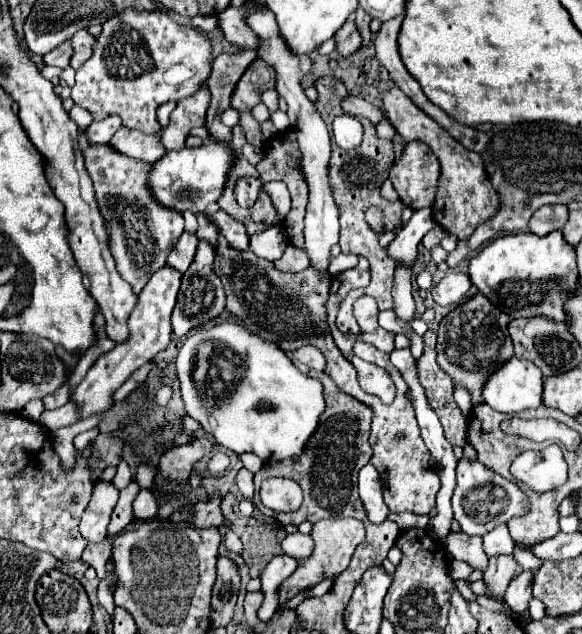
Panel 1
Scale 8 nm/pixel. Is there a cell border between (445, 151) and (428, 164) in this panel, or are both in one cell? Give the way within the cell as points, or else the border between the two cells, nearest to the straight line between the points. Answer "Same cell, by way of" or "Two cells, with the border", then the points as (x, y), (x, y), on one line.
Two cells, with the border (405, 143), (417, 140), (424, 142), (429, 146), (431, 152), (435, 154), (437, 160), (439, 160), (440, 176), (437, 182), (435, 201), (431, 207)

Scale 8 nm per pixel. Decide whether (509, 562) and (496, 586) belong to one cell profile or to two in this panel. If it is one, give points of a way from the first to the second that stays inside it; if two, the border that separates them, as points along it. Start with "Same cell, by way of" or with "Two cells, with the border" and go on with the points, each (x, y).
Same cell, by way of (501, 574)

